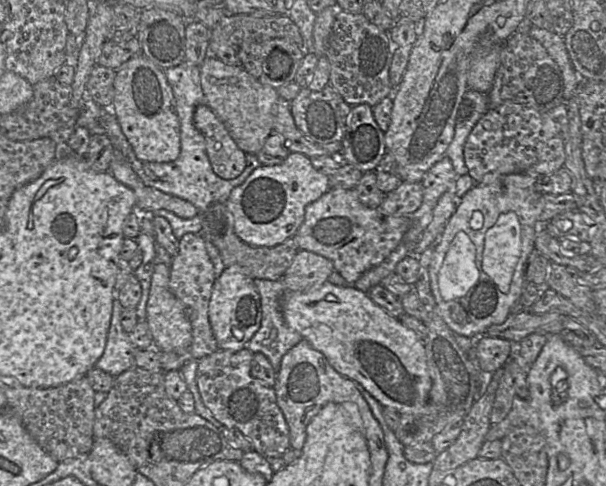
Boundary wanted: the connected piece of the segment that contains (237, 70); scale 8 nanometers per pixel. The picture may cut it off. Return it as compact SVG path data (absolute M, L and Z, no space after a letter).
M207 56L200 65L200 80L206 104L224 124L237 146L245 153L257 155L274 132L277 90L261 84L243 66L230 66L216 57Z

